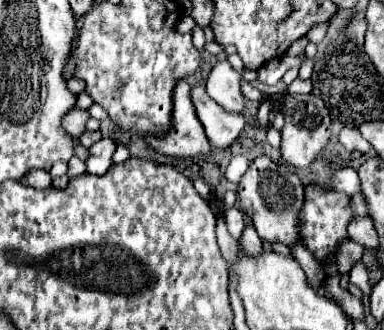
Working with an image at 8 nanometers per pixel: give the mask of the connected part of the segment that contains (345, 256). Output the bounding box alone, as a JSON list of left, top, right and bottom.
[335,239,365,275]

